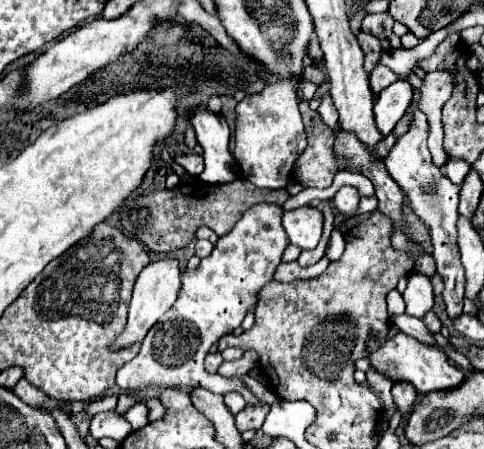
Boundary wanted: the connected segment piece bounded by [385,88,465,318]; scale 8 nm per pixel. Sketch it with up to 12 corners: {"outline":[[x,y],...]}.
{"outline":[[413,88],[409,130],[385,166],[429,228],[449,318],[463,312],[459,186],[427,150]]}

